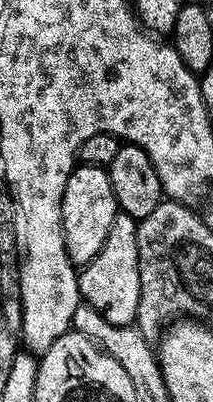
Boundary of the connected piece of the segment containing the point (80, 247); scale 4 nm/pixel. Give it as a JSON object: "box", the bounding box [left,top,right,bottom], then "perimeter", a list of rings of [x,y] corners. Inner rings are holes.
{"box":[62,165,117,265],"perimeter":[[[87,165],[73,167],[66,181],[66,193],[62,197],[64,240],[73,263],[83,265],[98,257],[102,245],[106,245],[106,237],[110,237],[110,225],[114,225],[117,214],[114,189],[110,185],[107,170]]]}

